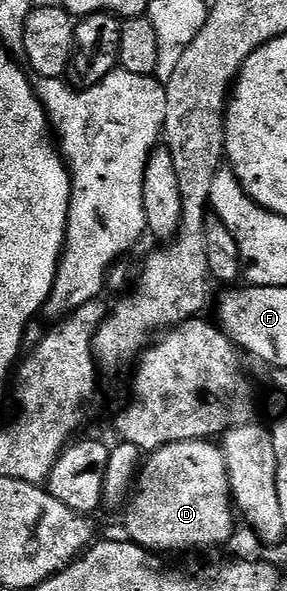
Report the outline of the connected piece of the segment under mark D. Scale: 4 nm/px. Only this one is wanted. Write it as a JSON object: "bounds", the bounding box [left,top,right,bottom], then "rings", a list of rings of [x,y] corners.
{"bounds":[124,439,235,553],"rings":[[[210,439],[185,441],[153,450],[147,457],[124,509],[130,540],[147,551],[159,549],[162,553],[214,549],[224,544],[234,533],[235,514],[221,448]]]}

